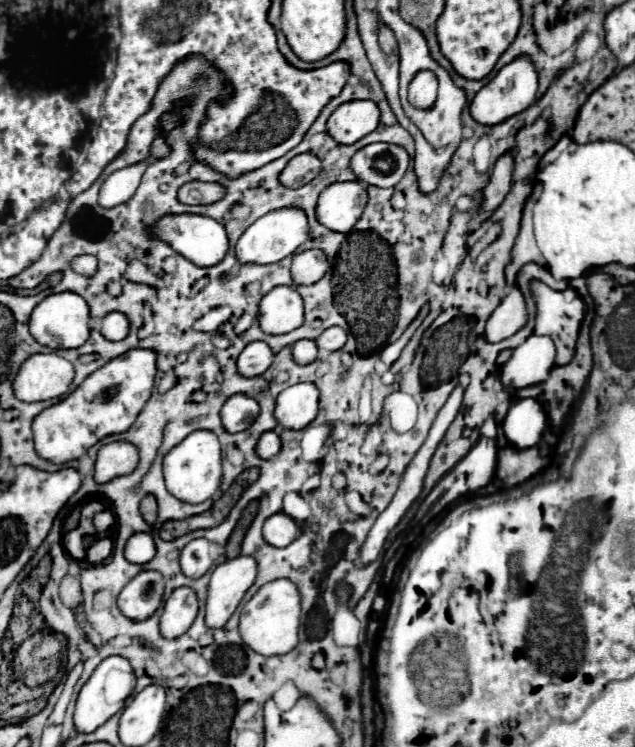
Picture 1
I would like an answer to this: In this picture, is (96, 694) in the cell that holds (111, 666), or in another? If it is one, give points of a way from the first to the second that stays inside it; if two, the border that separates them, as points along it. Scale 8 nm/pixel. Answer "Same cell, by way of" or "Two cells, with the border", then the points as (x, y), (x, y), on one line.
Same cell, by way of (96, 693)

